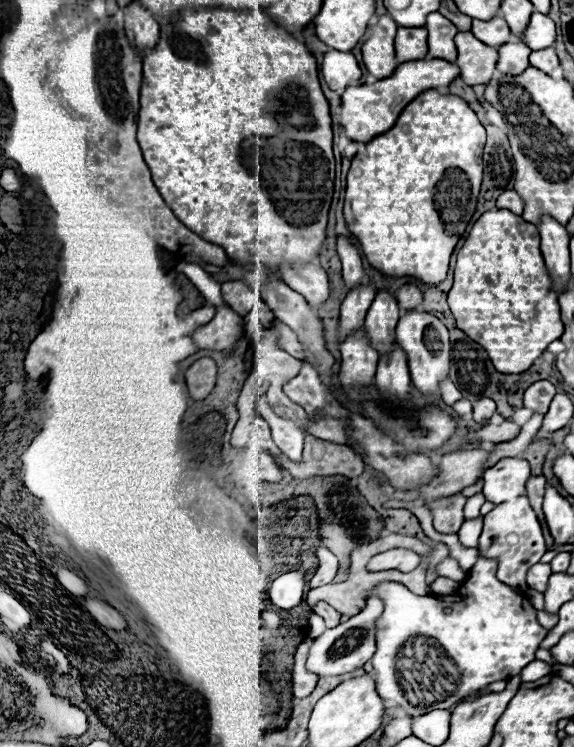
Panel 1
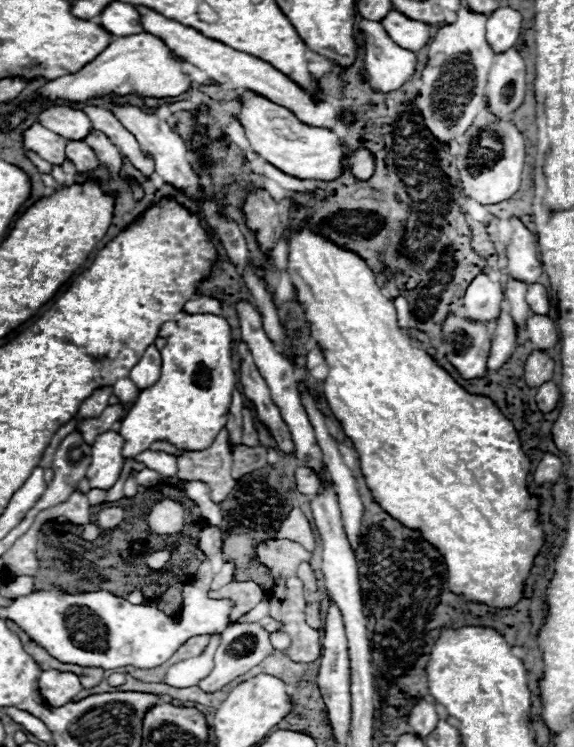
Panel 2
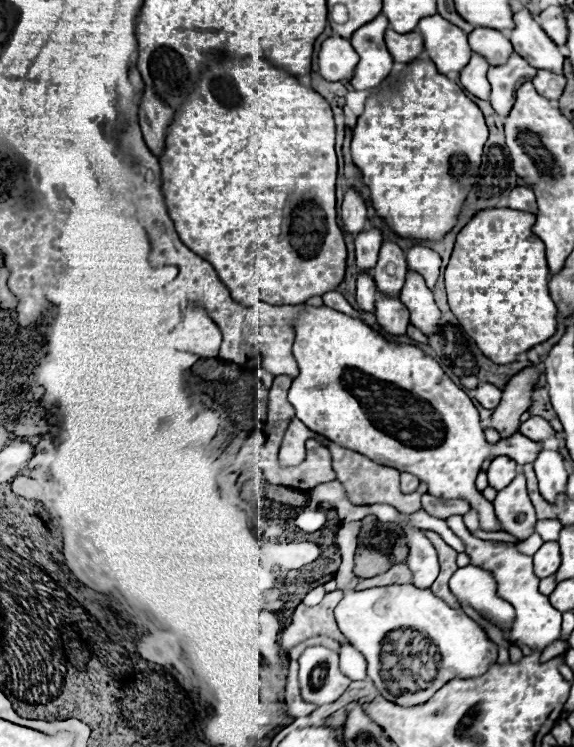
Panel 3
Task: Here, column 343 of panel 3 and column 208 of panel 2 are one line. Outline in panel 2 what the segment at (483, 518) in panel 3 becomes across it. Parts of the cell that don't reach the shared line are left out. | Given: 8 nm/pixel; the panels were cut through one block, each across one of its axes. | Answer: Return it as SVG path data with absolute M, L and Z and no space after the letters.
M192 314L178 320L174 332L166 338L166 346L160 350L162 354L162 374L160 380L142 390L136 404L122 420L120 436L124 438L122 456L134 458L136 454L150 448L156 440L168 440L176 448L182 450L204 450L208 448L218 432L226 426L228 408L232 402L232 388L236 386L236 374L232 368L232 328L226 318L216 314Z

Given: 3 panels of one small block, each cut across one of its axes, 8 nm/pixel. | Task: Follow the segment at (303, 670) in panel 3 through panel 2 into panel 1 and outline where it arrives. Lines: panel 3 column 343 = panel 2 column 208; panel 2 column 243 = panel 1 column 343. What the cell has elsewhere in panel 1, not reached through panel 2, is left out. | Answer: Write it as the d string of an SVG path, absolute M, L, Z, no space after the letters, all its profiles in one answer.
M370 598L366 606L360 610L360 614L352 616L348 622L342 622L336 628L326 630L314 640L308 652L306 668L318 676L340 676L348 674L356 668L362 668L372 656L376 648L376 618L382 614L382 602L378 598Z

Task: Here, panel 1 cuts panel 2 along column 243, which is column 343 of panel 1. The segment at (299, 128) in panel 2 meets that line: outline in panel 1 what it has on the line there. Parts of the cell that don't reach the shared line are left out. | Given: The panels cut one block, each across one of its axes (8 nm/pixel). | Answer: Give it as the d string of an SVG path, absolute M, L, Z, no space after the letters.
M426 58L418 62L404 62L396 68L390 78L378 80L374 84L364 86L350 86L342 94L342 114L340 124L346 130L346 136L356 142L368 142L374 136L392 128L400 116L400 112L422 92L430 88L444 88L458 76L458 66L438 58Z

